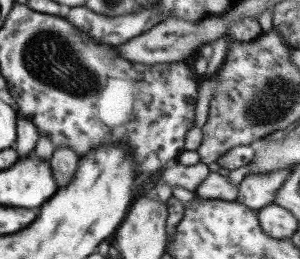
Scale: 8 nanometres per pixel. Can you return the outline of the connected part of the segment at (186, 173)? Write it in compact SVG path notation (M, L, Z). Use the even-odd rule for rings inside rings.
M200 162L194 166L184 166L177 163L166 166L162 175L155 176L150 184L155 185L160 182L160 184L168 184L172 188L178 186L178 188L186 188L186 190L195 192L196 187L206 180L208 173L210 170L206 163Z

